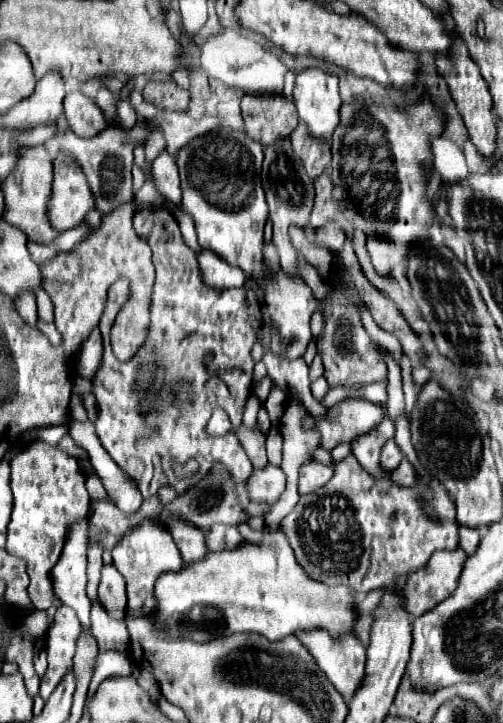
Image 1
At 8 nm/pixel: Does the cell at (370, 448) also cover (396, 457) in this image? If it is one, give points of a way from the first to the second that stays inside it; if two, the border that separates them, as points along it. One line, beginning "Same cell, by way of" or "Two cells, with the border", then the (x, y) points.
Two cells, with the border (391, 471), (384, 470), (384, 468), (381, 467), (380, 456), (382, 448), (386, 445), (386, 442), (388, 440), (393, 439)

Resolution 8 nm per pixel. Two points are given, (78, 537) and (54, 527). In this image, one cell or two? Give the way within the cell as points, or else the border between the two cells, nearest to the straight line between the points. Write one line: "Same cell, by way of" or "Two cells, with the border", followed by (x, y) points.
Two cells, with the border (53, 587), (51, 571), (53, 571), (53, 567), (58, 563), (58, 560), (60, 559), (70, 528), (78, 524), (78, 522), (88, 519)

